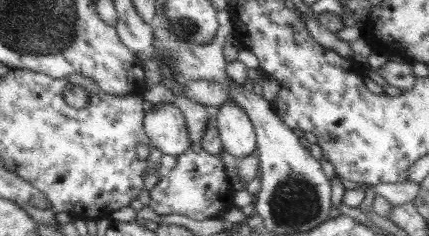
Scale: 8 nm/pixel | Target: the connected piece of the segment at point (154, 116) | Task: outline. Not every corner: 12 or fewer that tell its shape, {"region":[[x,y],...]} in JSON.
{"region":[[171,103],[145,111],[144,131],[162,154],[192,144],[184,114]]}

